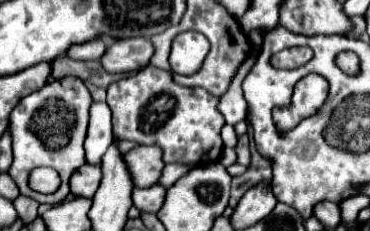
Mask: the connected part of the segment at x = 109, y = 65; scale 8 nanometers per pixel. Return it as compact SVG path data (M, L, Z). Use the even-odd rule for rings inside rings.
M131 37L115 41L101 57L101 65L107 73L127 73L145 67L151 55L153 55L153 45L149 39Z

